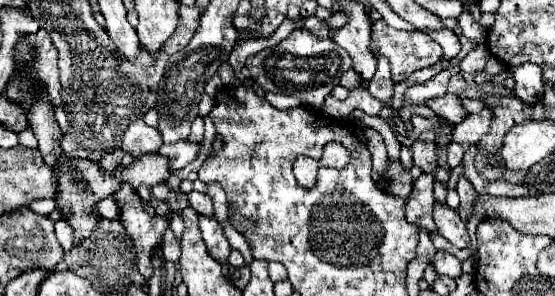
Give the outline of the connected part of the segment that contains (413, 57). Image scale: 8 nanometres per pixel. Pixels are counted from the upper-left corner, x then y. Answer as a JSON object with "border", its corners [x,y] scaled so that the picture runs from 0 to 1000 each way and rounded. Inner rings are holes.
{"border":[[[681,68],[670,81],[670,122],[667,122],[667,176],[674,189],[692,189],[699,209],[703,209],[703,243],[706,243],[706,277],[710,284],[721,284],[721,277],[732,277],[735,257],[757,230],[768,230],[768,223],[778,223],[786,216],[789,203],[796,203],[796,162],[764,108],[753,108],[753,101],[714,101],[714,95],[703,95],[692,68]]]}

